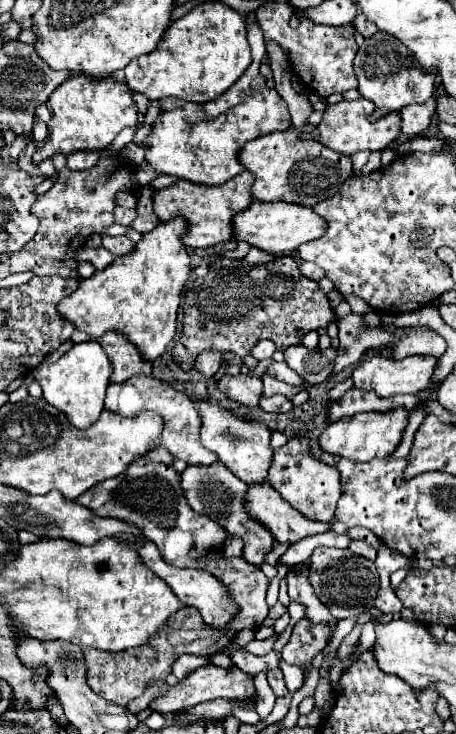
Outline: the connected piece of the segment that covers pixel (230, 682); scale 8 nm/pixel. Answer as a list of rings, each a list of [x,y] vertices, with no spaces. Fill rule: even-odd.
[[[208,665],[208,667],[200,667],[194,673],[190,673],[186,679],[182,679],[178,685],[170,687],[170,691],[166,691],[164,695],[160,695],[158,699],[152,701],[152,709],[158,713],[176,713],[182,709],[188,709],[192,705],[204,703],[204,701],[212,701],[212,699],[252,699],[254,697],[254,677],[250,673],[240,671],[238,667],[230,667],[230,669],[222,669],[216,665]]]

